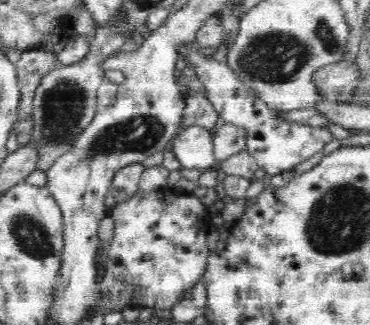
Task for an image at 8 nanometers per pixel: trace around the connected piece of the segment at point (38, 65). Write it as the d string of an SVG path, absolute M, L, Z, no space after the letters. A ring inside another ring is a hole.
M23 50L16 63L18 86L22 91L20 116L30 117L33 112L33 98L42 77L54 68L59 67L57 57L43 50Z

